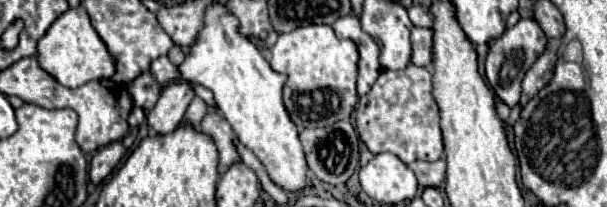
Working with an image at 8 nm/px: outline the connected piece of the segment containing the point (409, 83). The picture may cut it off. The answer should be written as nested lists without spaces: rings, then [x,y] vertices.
[[[407,65],[399,71],[381,71],[371,91],[359,99],[355,109],[359,137],[373,155],[391,151],[405,163],[413,163],[417,159],[437,161],[443,157],[439,109],[431,89],[431,73],[425,67]]]

